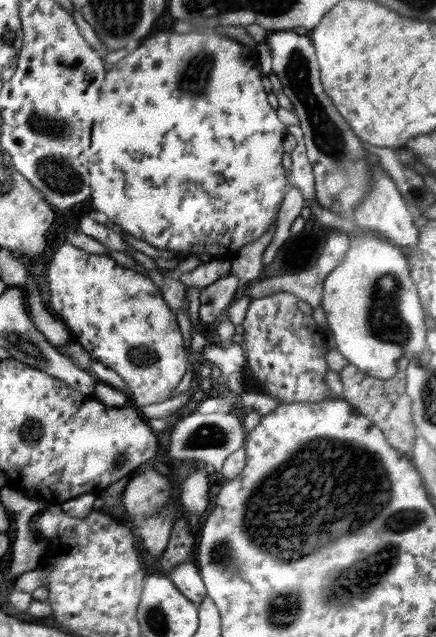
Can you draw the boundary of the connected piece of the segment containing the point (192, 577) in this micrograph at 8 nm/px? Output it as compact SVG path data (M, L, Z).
M188 560L174 566L170 577L177 590L181 591L193 604L199 608L206 597L206 586L200 575L200 568L195 560Z

